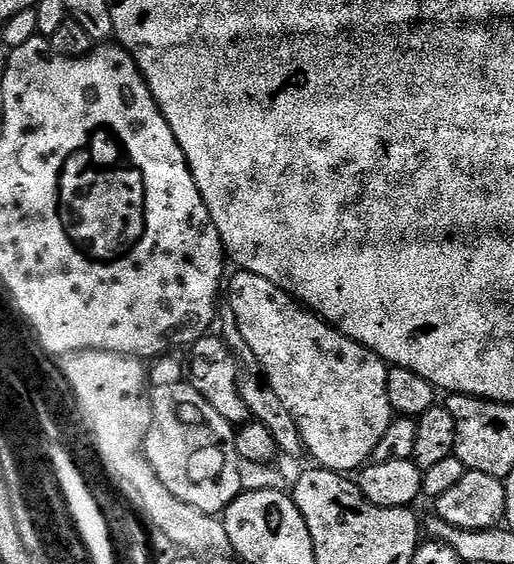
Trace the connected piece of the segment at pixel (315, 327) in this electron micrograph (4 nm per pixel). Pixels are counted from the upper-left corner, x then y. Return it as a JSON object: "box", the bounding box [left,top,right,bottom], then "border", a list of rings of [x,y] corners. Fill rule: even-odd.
{"box":[227,269,395,471],"border":[[[238,269],[236,273],[227,282],[229,306],[233,309],[231,318],[261,363],[270,388],[278,394],[282,404],[290,410],[290,416],[297,422],[301,442],[308,456],[310,454],[317,461],[314,463],[326,470],[360,471],[372,459],[379,440],[383,440],[383,432],[387,432],[395,417],[391,400],[387,400],[390,367],[362,342],[351,340],[330,326],[325,319],[317,317],[312,310],[298,302],[290,291],[280,290],[271,284],[271,280],[255,276],[255,272]]]}

